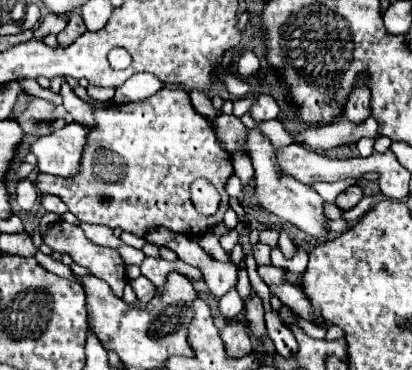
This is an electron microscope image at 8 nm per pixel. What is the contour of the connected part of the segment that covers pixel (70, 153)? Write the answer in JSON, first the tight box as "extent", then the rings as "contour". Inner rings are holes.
{"extent":[31,123,89,179],"contour":[[[71,123],[49,137],[37,139],[31,147],[31,153],[35,153],[39,159],[39,171],[73,179],[81,167],[87,133],[89,131],[83,125]]]}

